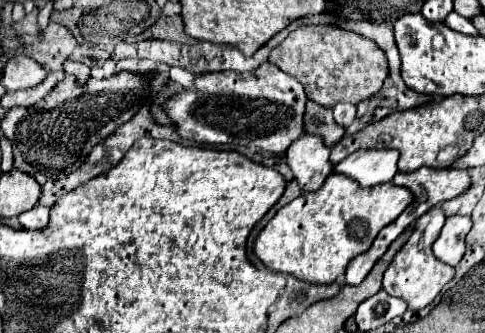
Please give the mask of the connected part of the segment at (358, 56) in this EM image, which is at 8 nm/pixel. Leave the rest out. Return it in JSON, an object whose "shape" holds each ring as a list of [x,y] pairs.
{"shape":[[[305,24],[293,30],[277,48],[271,50],[269,62],[293,74],[305,88],[309,100],[333,108],[339,102],[363,102],[381,88],[387,78],[387,56],[369,38],[343,30],[335,24]]]}

